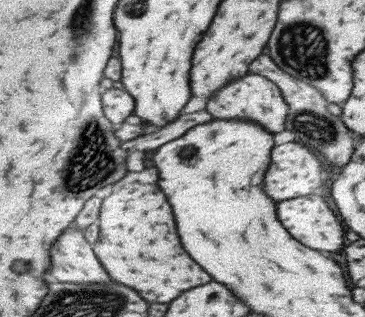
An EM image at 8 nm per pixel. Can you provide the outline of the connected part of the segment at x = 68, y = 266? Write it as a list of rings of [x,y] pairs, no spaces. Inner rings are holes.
[[[72,224],[62,231],[50,251],[50,275],[58,282],[110,283],[104,268],[96,261],[92,247],[84,237],[72,229]]]

